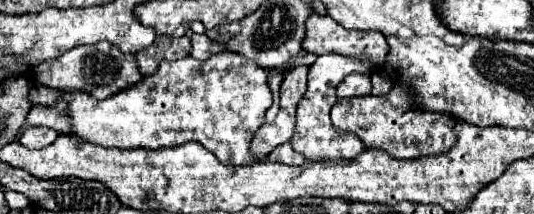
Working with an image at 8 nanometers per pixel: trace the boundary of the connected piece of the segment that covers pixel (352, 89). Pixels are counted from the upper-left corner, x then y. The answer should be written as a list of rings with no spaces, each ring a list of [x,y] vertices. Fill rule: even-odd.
[[[350,74],[346,76],[338,88],[338,98],[352,98],[352,96],[368,96],[370,94],[370,76],[368,74]]]

